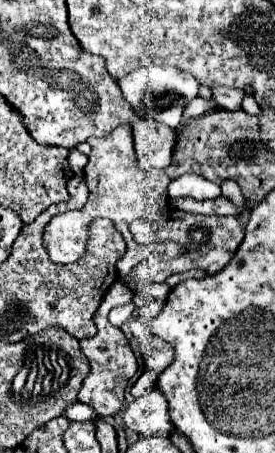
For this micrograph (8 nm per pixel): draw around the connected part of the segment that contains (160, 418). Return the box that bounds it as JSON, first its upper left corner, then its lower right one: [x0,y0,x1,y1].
[123,391,173,435]

